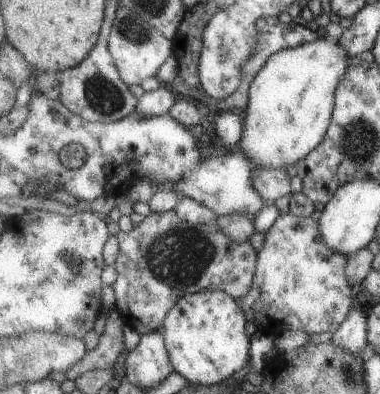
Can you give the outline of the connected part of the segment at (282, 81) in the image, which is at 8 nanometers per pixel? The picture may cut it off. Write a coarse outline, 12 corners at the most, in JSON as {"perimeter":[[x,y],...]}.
{"perimeter":[[281,50],[251,88],[241,149],[285,170],[325,141],[353,59]]}

